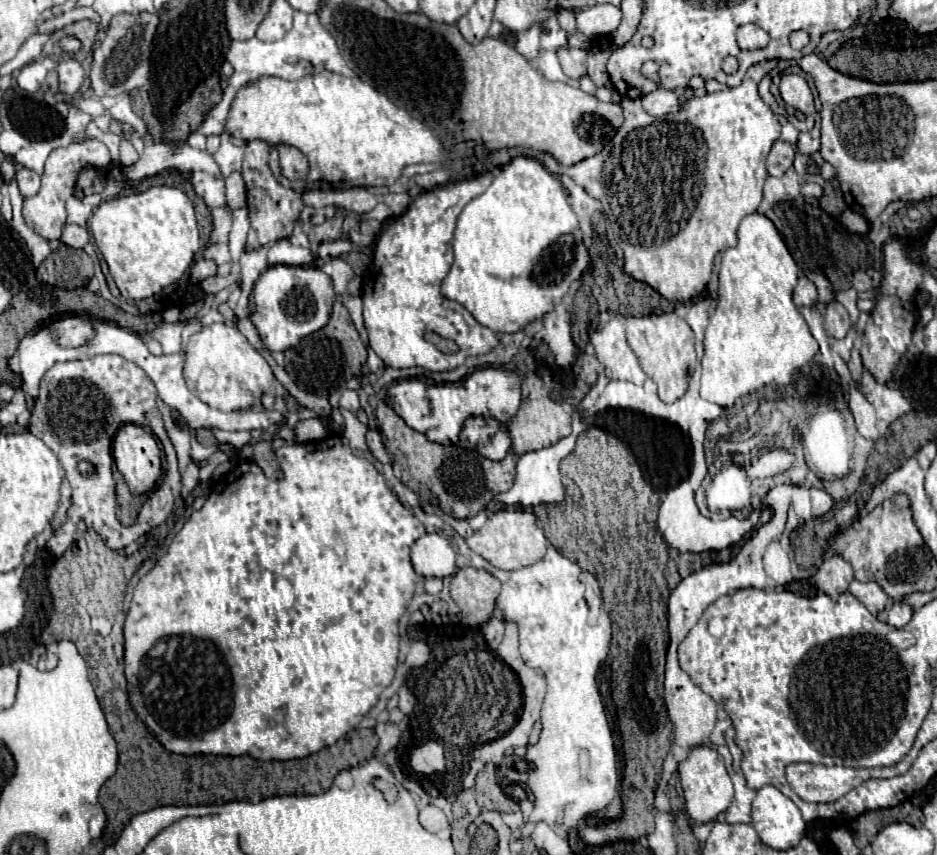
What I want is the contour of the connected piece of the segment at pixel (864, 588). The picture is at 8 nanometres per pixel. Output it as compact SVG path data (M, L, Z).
M852 581L848 587L848 593L852 593L856 599L860 599L868 611L872 611L872 615L876 615L878 611L882 611L888 603L888 595L884 593L884 589L876 583L876 581Z

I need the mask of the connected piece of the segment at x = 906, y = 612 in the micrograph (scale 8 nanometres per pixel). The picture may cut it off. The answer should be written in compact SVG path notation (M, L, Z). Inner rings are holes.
M894 603L888 611L888 625L904 627L912 617L912 609L906 603Z

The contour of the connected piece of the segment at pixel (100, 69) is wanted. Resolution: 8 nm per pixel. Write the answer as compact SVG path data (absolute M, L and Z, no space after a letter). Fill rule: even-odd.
M138 13L138 15L116 15L106 29L106 39L94 51L94 61L90 69L90 83L92 91L98 97L104 95L120 95L132 89L142 87L150 79L150 47L152 37L158 25L158 17L152 13Z

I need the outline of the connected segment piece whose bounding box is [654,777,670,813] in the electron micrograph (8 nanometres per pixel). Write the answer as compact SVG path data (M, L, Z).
M664 777L664 779L660 779L660 783L658 783L658 791L656 791L654 807L656 807L658 811L670 813L670 801L668 801L668 797L666 797L666 793L664 793L664 785L666 785L666 777Z

